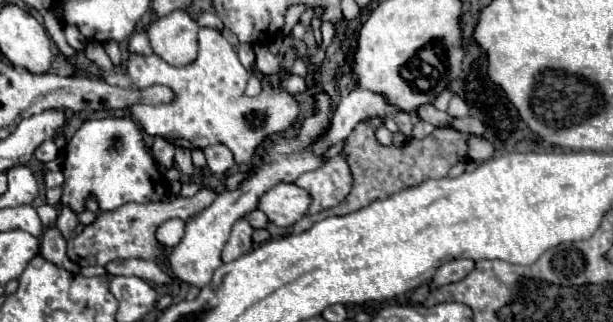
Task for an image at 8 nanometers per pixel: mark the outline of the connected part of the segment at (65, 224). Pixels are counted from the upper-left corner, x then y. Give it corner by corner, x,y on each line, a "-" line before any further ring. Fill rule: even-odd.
62,208
60,210
60,216
58,216
58,222
56,222
56,228
60,228
62,236
68,240
72,236
72,230
78,226
78,218
76,214
70,210
70,208

